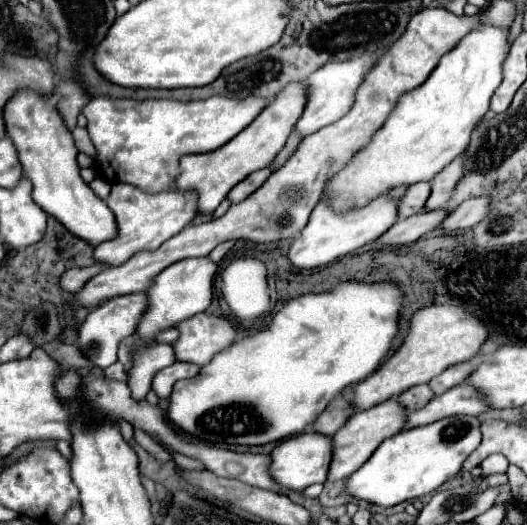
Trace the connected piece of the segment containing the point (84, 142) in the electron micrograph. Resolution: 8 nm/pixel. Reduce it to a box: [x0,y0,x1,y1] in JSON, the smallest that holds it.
[72,126,98,173]

